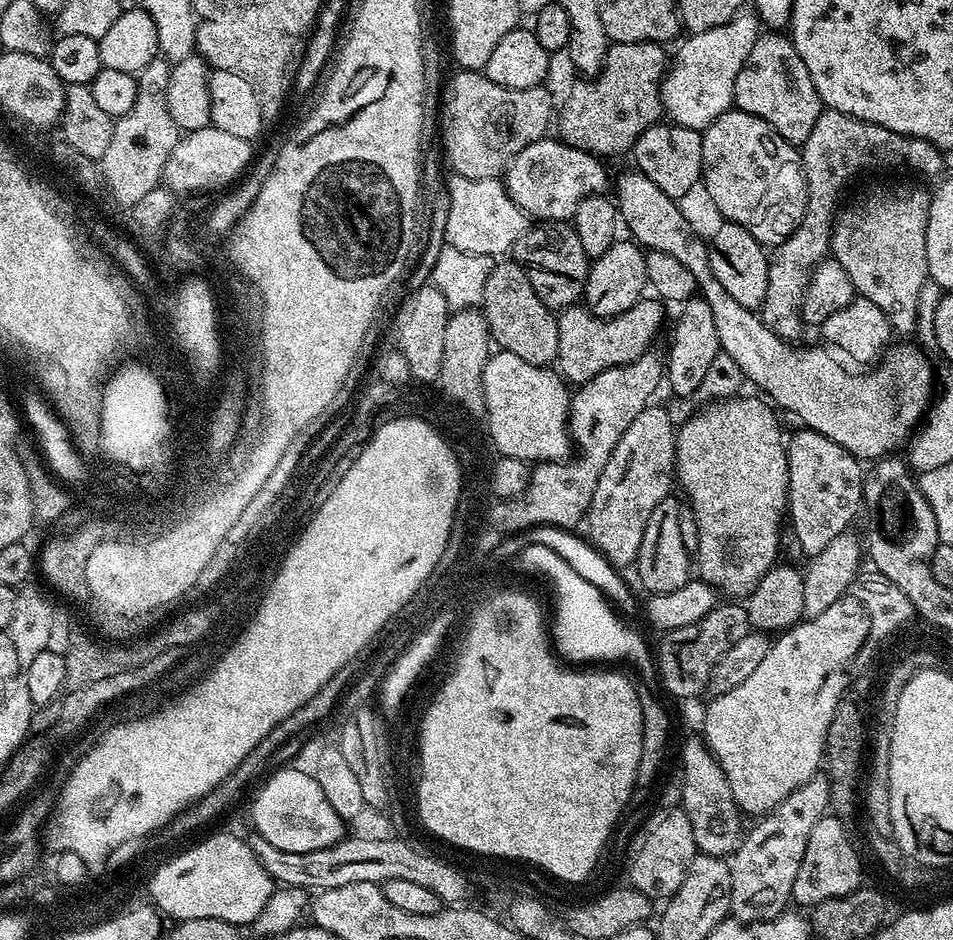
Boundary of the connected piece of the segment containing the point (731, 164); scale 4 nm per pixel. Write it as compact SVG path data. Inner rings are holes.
M739 110L724 112L709 128L703 129L702 166L702 188L708 191L713 206L724 215L723 219L727 223L750 230L750 234L754 234L760 244L781 244L786 238L790 238L790 234L794 234L794 230L802 222L808 187L801 149L782 138L782 134L778 134L778 130L774 130L774 126L770 126L762 118Z

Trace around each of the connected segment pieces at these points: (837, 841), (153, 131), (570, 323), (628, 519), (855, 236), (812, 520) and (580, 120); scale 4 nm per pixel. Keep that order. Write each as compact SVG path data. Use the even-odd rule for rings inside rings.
M826 814L818 818L818 823L814 825L814 831L806 842L806 854L802 854L802 866L798 866L798 874L794 877L792 900L795 903L815 906L830 898L842 898L855 888L861 887L860 855L838 817Z
M163 58L152 61L138 74L140 89L134 106L114 123L114 138L110 138L110 150L98 161L103 187L124 207L131 210L140 198L150 190L161 187L164 167L170 158L170 150L181 138L181 130L166 110L166 82L170 82L172 64Z
M642 298L634 306L630 306L630 310L607 318L593 316L584 306L563 309L556 322L558 354L555 363L561 377L569 385L579 386L606 370L632 364L642 358L651 349L648 347L651 346L652 339L659 334L660 327L664 324L661 301L656 298L648 299Z
M649 406L630 422L626 434L614 446L598 486L594 486L594 498L588 507L587 539L612 565L624 570L635 565L638 550L642 546L642 534L646 534L646 522L654 514L654 506L673 491L673 472L676 466L676 434L672 420L664 408Z
M900 188L896 192L896 196L872 196L869 200L860 200L857 204L841 207L836 217L835 224L832 225L832 247L830 249L831 259L836 260L842 266L842 270L846 270L846 274L850 274L850 282L854 282L857 297L874 302L874 306L881 308L888 320L892 324L893 333L900 332L916 332L918 328L918 317L920 315L920 291L922 286L929 283L928 263L926 262L926 222L930 218L930 206L932 205L932 197L929 189L924 188Z
M801 427L800 432L789 435L786 440L788 450L788 506L786 516L792 519L791 535L797 536L801 541L804 552L808 558L816 556L830 544L834 538L853 527L852 519L856 511L861 511L864 498L865 473L860 473L861 461L838 442L830 442L826 434L818 434L813 428Z
M616 43L609 47L605 66L593 78L580 78L572 86L570 96L559 105L556 114L557 135L565 144L604 158L612 154L627 153L637 138L650 125L659 121L663 104L660 85L668 68L665 47L656 43Z

